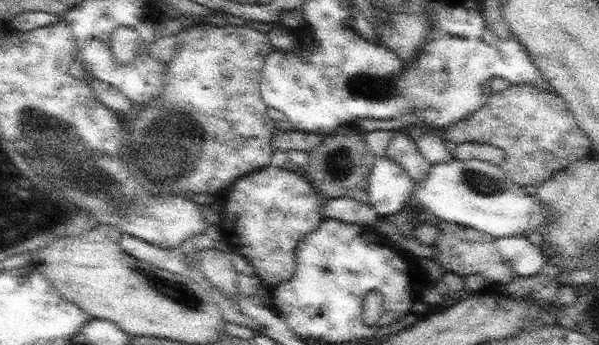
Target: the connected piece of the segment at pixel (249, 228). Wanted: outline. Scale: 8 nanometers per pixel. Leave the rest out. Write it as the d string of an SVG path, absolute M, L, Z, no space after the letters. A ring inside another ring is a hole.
M268 166L231 185L218 225L228 246L248 259L256 269L256 277L274 287L295 274L296 248L322 220L325 220L323 203L308 177L292 166Z

